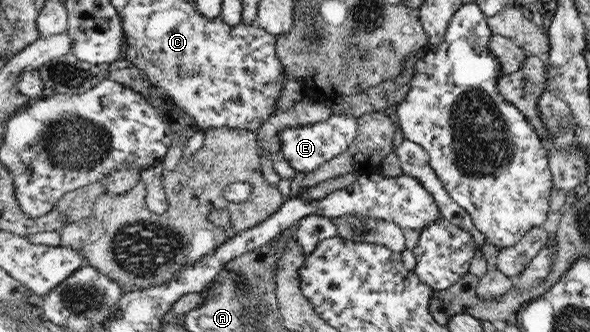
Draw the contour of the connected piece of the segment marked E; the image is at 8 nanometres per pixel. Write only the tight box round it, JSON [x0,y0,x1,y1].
[279,115,358,176]

